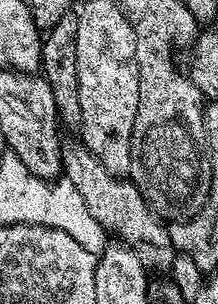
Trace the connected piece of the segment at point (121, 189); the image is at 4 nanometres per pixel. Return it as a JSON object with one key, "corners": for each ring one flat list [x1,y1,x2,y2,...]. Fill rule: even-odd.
{"corners":[[65,136,61,143,61,161,62,170,65,180,72,183,76,191,80,193,81,199,88,210,88,215,105,227,106,231,111,235,118,235,119,242,126,244,140,259,142,265,148,269,169,270,176,253,170,239,170,233,167,226,159,219,158,215,151,209,146,200,143,199,142,193,128,179,117,178,112,176,106,167,90,151,88,151,81,138,77,136]]}

